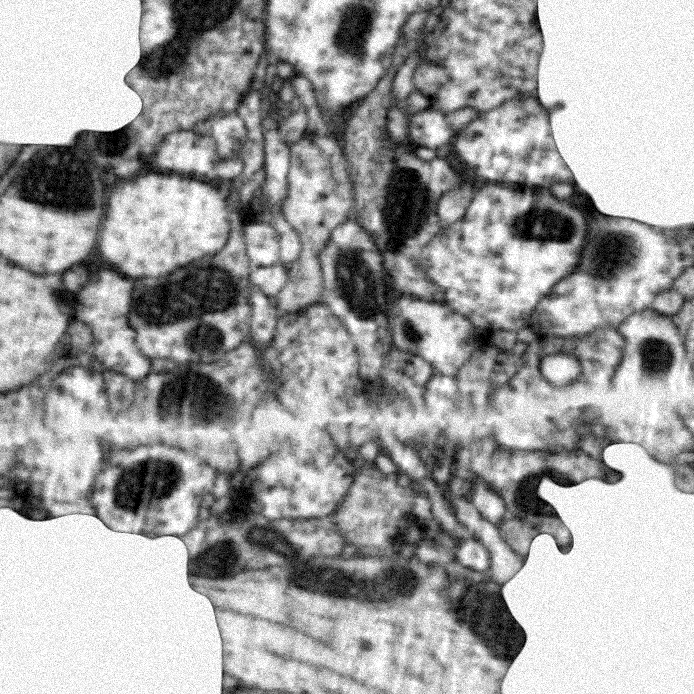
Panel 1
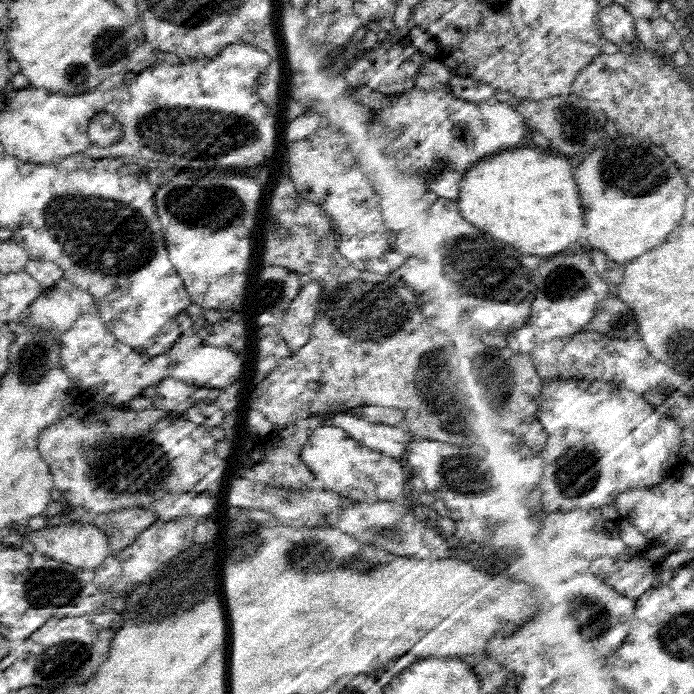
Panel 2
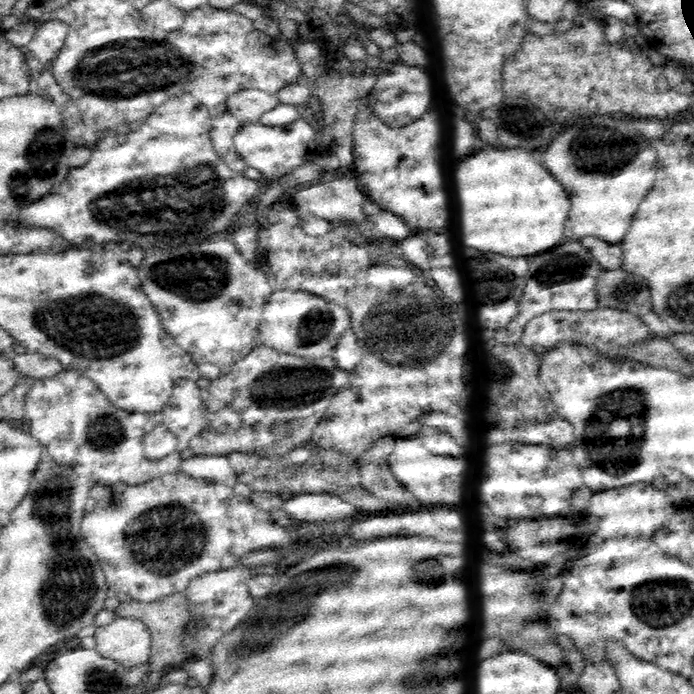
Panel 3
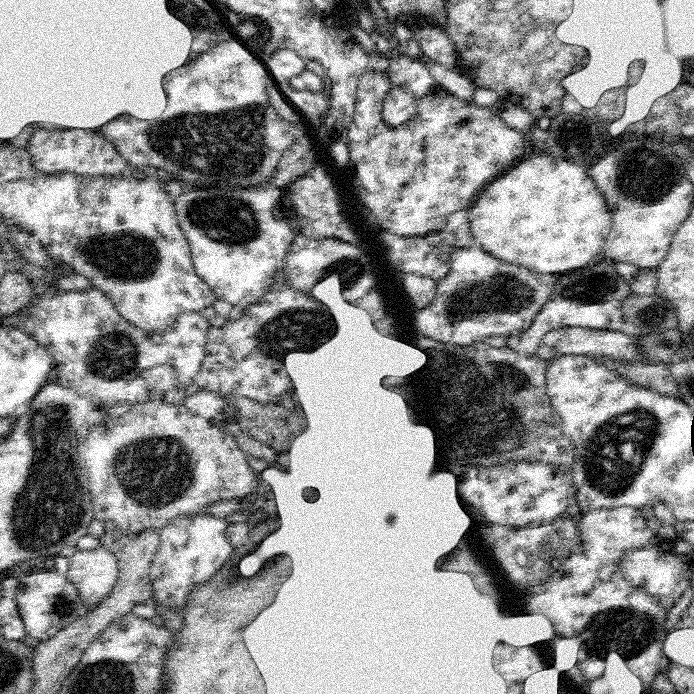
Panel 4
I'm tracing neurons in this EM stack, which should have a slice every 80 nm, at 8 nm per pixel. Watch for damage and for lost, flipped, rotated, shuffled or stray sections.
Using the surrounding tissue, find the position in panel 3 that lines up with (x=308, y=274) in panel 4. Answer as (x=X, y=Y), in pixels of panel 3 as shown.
(x=288, y=321)

